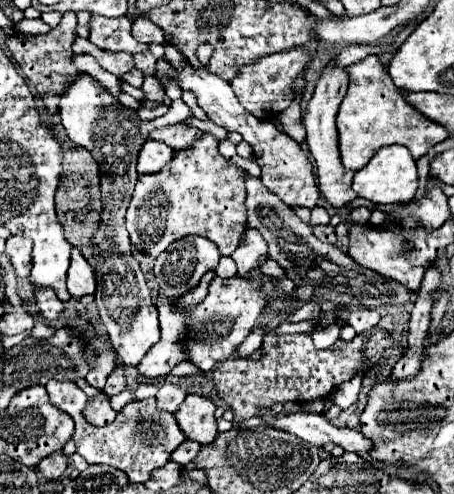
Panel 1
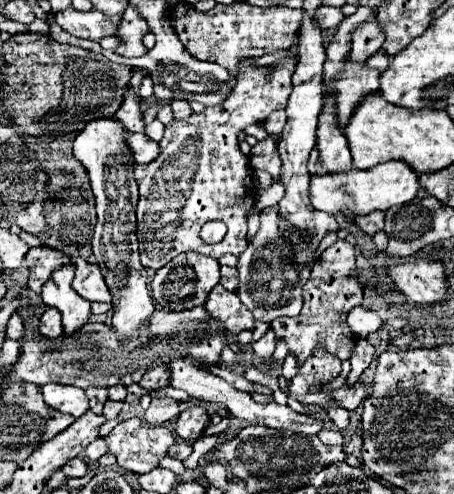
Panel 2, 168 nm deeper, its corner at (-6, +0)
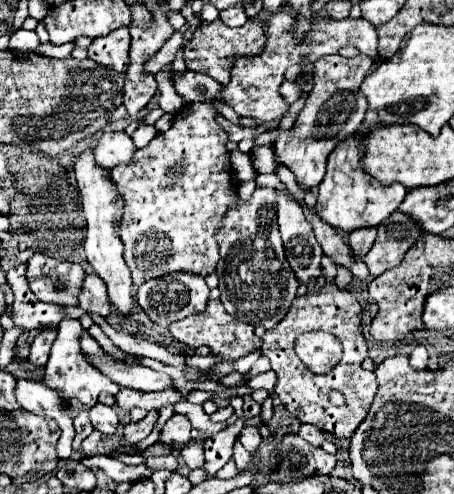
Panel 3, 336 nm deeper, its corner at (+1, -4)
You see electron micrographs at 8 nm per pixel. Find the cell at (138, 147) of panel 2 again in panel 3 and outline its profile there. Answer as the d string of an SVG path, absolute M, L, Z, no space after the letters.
M108 131L100 137L100 141L94 147L96 163L100 163L106 169L112 169L116 165L128 165L132 163L136 145L132 137L124 131Z

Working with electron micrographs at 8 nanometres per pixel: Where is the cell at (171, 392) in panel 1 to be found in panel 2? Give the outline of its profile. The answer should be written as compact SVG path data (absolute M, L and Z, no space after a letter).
M153 397L149 409L143 415L143 421L149 425L163 425L167 421L173 421L177 413L181 411L179 403L169 397Z

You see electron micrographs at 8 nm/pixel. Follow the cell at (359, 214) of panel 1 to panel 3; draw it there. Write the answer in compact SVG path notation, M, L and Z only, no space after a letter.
M364 227L364 229L352 231L348 237L348 245L350 245L354 257L356 259L364 257L370 251L374 239L376 239L376 227Z

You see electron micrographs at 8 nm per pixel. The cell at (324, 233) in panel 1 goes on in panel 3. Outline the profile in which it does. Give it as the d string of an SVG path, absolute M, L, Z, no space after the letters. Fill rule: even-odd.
M326 281L320 291L308 291L306 295L296 297L286 317L274 329L264 333L262 347L260 347L262 355L266 355L272 361L272 369L278 375L274 391L280 397L280 401L286 405L286 409L298 421L312 423L322 431L336 433L340 439L352 437L352 431L356 431L356 427L362 423L378 389L376 375L360 367L362 359L366 359L368 355L368 345L362 335L360 319L362 319L362 307L356 301L354 291L340 289L336 281ZM306 331L326 331L340 339L344 353L342 353L340 363L330 373L314 375L312 371L304 367L304 363L294 353L296 337ZM330 391L340 391L346 397L346 405L332 407L330 397L328 397Z

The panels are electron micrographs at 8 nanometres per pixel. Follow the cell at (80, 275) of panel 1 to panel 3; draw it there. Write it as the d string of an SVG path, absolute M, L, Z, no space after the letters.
M86 275L80 295L78 295L78 307L82 307L88 313L98 313L102 317L110 315L112 307L108 301L108 293L106 293L106 285L102 283L100 277L96 275Z

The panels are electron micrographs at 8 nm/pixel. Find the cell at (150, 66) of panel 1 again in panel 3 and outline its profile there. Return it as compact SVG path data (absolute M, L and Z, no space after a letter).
M118 27L110 31L104 37L98 37L88 47L88 55L106 67L112 67L116 71L128 69L128 49L130 49L130 35L128 27Z

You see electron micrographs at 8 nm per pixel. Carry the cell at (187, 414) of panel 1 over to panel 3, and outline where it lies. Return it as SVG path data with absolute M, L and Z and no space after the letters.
M172 415L160 433L160 441L172 447L184 447L190 441L190 431L192 425L184 415Z

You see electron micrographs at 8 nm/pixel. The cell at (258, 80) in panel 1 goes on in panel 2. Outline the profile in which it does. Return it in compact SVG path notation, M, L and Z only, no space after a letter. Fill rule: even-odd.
M249 59L239 63L237 85L229 93L229 97L215 105L205 107L201 113L191 113L187 119L173 121L165 127L165 135L159 141L159 157L149 165L135 167L135 181L139 183L139 205L137 205L137 241L141 253L141 265L153 271L165 267L175 255L195 251L213 259L219 259L225 253L241 255L247 249L247 213L255 201L253 187L253 169L249 167L249 157L241 153L237 135L241 129L253 123L263 123L271 111L285 109L287 99L291 95L291 75L295 71L295 59L279 59L275 69L269 67L253 69L249 67ZM207 221L223 221L227 225L227 235L221 243L209 245L199 237L201 227Z

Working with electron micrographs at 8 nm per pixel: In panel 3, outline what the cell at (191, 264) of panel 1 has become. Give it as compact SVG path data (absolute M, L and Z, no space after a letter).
M176 271L176 273L166 273L164 277L148 279L146 283L142 283L138 287L136 297L138 297L138 305L146 311L146 315L154 323L168 327L172 321L178 321L178 319L184 319L188 315L204 311L204 307L208 303L208 291L210 289L208 289L202 275L190 273L190 271Z

